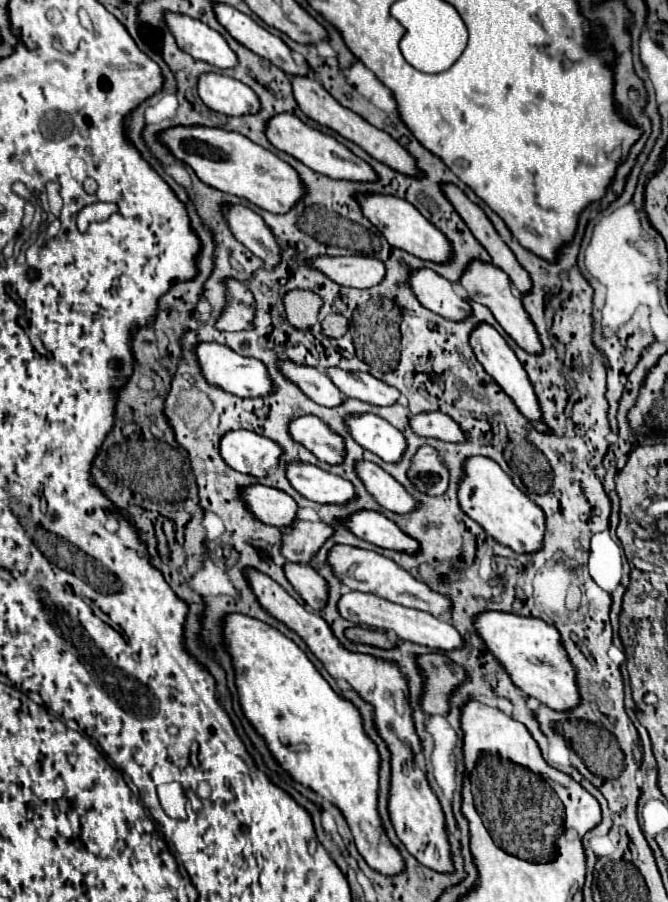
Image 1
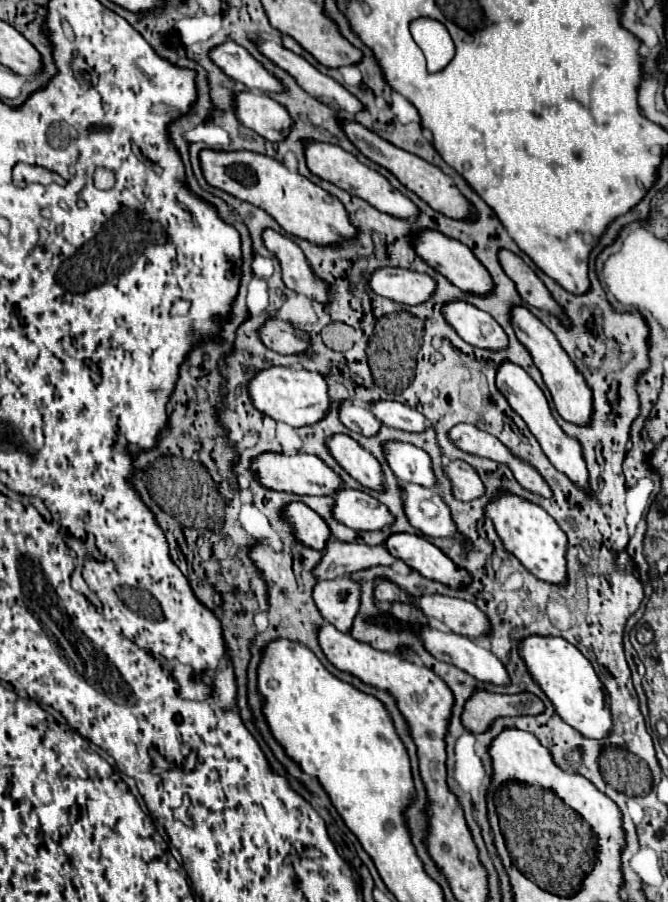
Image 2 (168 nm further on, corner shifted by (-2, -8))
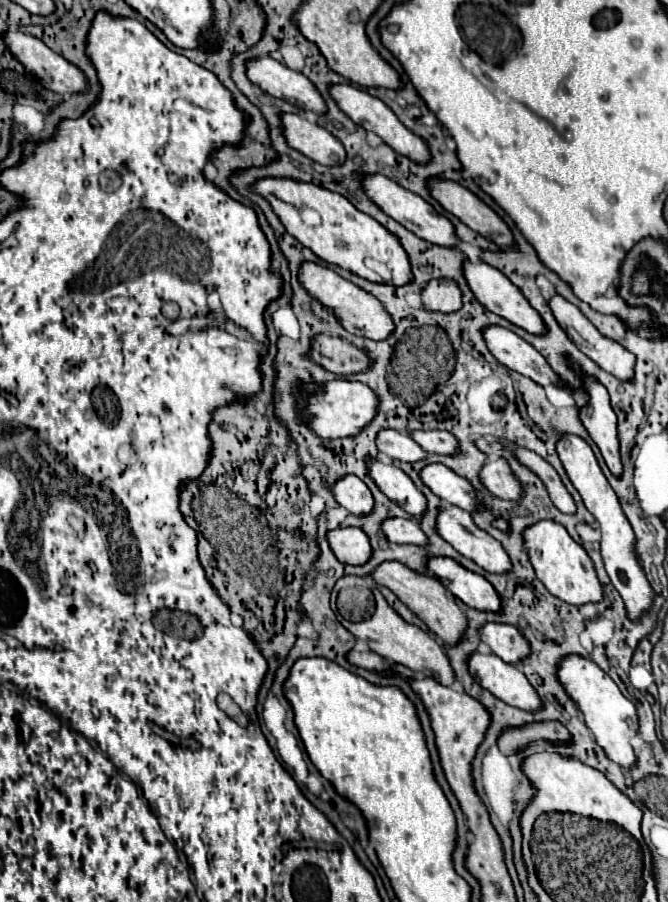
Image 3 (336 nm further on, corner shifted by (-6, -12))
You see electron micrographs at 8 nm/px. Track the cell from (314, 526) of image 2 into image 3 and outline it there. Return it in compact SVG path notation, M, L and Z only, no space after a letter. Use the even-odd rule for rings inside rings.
M337 528L331 530L327 538L337 560L343 564L363 566L373 554L369 536L361 528Z

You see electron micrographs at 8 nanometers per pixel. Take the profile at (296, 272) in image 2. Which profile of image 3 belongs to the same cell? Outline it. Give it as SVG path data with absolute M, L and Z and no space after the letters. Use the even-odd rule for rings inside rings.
M305 262L301 266L299 282L305 286L305 290L313 298L317 298L329 310L333 310L335 316L341 320L343 328L349 330L351 334L357 334L357 336L363 336L363 338L371 338L371 340L387 340L395 332L395 322L393 322L391 314L383 308L383 304L373 294L369 294L363 288L355 286L353 282L341 278L333 270L323 268L319 264L313 264L313 262Z

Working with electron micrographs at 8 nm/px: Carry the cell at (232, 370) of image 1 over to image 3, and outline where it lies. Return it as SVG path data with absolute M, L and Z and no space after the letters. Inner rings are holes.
M333 380L323 386L305 386L303 390L307 394L307 406L305 406L305 416L309 418L309 426L313 432L325 440L329 438L347 438L347 436L357 436L361 430L373 422L377 408L379 408L379 396L365 384L361 382L351 382L351 380Z

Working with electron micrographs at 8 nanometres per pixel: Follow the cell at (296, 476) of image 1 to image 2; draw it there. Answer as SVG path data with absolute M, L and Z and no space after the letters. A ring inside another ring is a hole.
M339 488L333 494L333 518L355 530L381 530L393 522L387 506L373 496L353 488Z

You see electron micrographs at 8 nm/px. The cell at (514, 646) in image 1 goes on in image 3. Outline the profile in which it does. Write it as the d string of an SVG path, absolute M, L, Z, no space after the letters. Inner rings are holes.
M581 656L565 658L559 664L557 676L559 676L559 682L563 682L567 694L571 694L571 698L579 706L585 724L595 734L595 740L605 750L605 754L619 766L633 768L637 764L637 756L631 746L631 738L637 736L637 730L639 730L637 706L623 696L623 692L611 680L609 674L605 674L595 662L587 658L581 658Z

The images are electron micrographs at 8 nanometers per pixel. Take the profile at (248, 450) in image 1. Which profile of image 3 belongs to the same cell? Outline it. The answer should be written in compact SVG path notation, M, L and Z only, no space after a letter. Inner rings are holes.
M345 476L339 482L335 482L333 494L335 494L337 502L353 516L371 514L371 510L375 506L371 490L357 476Z

